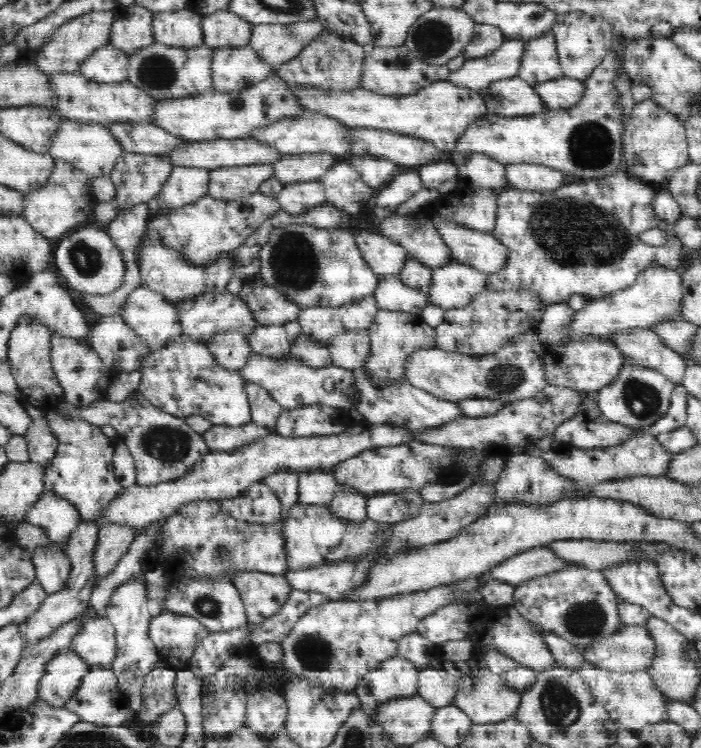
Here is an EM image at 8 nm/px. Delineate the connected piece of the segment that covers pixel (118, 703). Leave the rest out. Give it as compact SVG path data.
M92 667L74 696L65 704L70 712L80 716L80 720L93 722L97 725L120 726L134 721L133 712L127 707L122 692L118 686L118 680L111 667Z

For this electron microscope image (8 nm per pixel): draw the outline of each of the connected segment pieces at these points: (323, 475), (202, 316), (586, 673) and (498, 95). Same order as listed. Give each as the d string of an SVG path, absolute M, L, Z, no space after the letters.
M302 471L299 473L299 503L328 506L339 486L332 471Z
M228 291L220 294L210 292L200 294L200 296L194 298L174 301L174 305L178 309L183 338L189 340L205 342L213 335L229 331L237 331L248 338L259 325L258 321L254 319L254 313L252 313L250 307L238 295Z
M587 661L583 668L577 670L584 678L594 698L603 703L610 718L617 722L619 728L638 732L646 725L668 722L668 699L653 682L647 671L633 671L632 673L618 673L593 666Z
M518 75L490 83L478 92L486 102L486 110L500 117L535 115L546 109L533 86L521 80Z

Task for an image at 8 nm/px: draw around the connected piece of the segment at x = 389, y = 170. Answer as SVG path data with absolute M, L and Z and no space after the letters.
M350 155L346 158L350 158L350 164L370 188L382 187L382 184L387 184L400 172L400 166L386 158L370 155Z

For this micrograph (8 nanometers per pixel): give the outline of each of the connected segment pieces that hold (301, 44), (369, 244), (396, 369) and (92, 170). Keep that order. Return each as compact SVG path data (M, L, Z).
M318 19L288 25L253 25L248 46L277 70L324 32L324 25Z
M358 232L354 234L354 241L362 251L364 261L382 277L397 276L410 258L402 245L384 237L382 233Z
M380 309L368 328L370 354L362 367L374 380L400 381L406 378L406 358L422 349L435 348L436 331L420 313Z
M62 119L60 129L52 138L52 144L46 153L56 161L72 163L94 180L104 175L109 176L123 152L122 145L116 142L116 138L106 125L93 124L92 122L85 124L84 122Z

